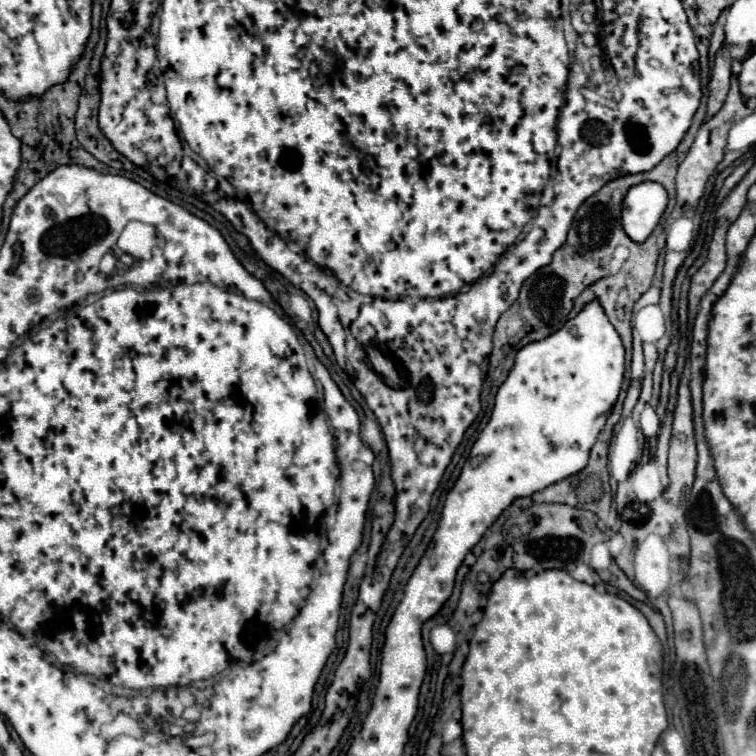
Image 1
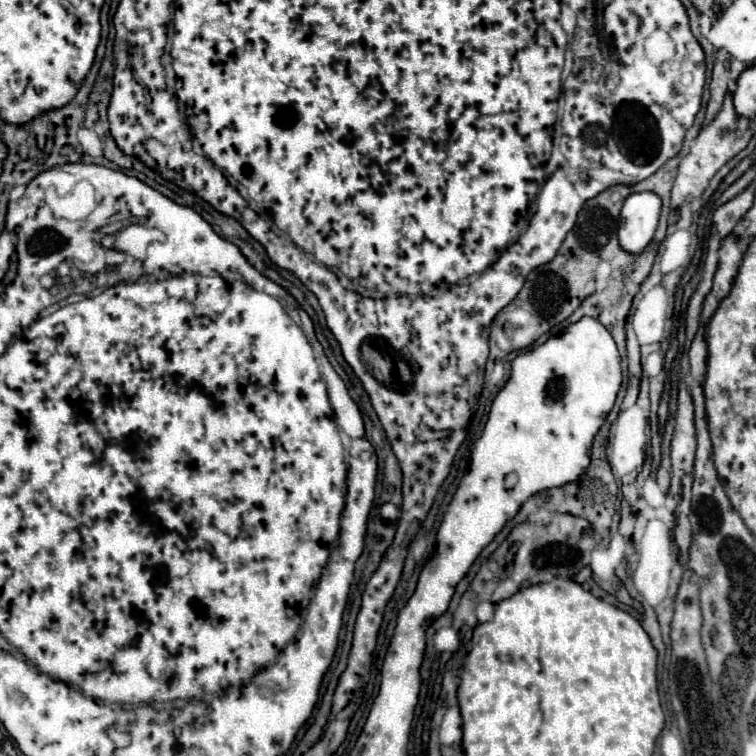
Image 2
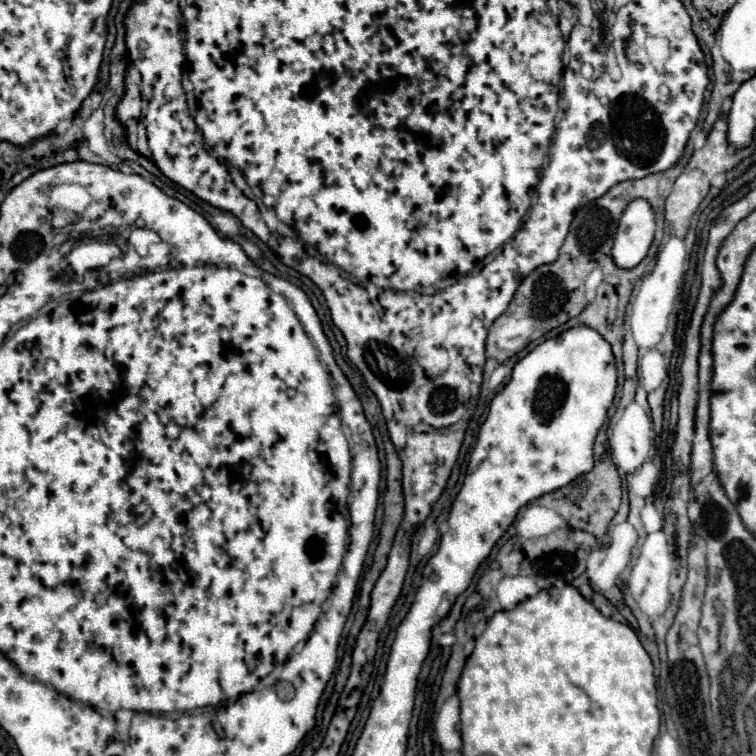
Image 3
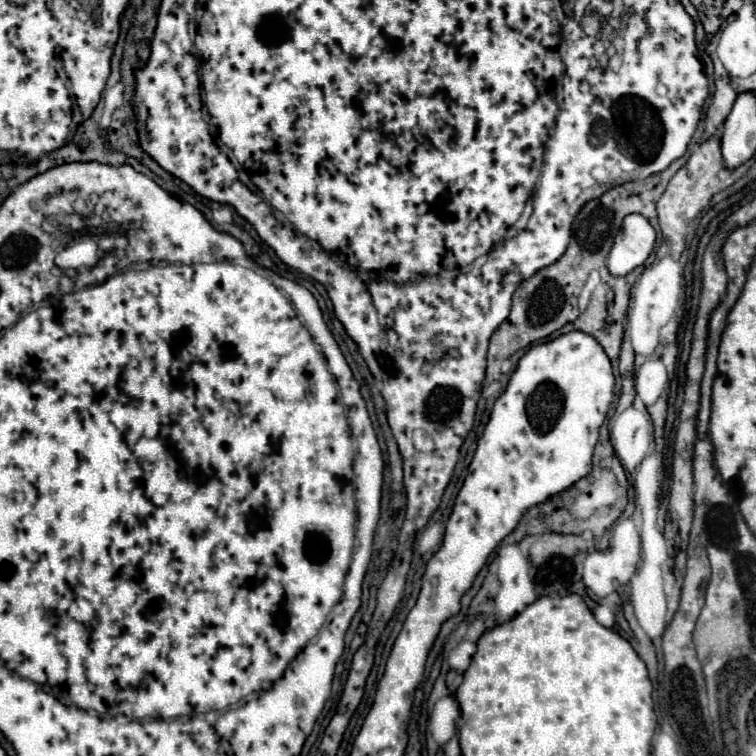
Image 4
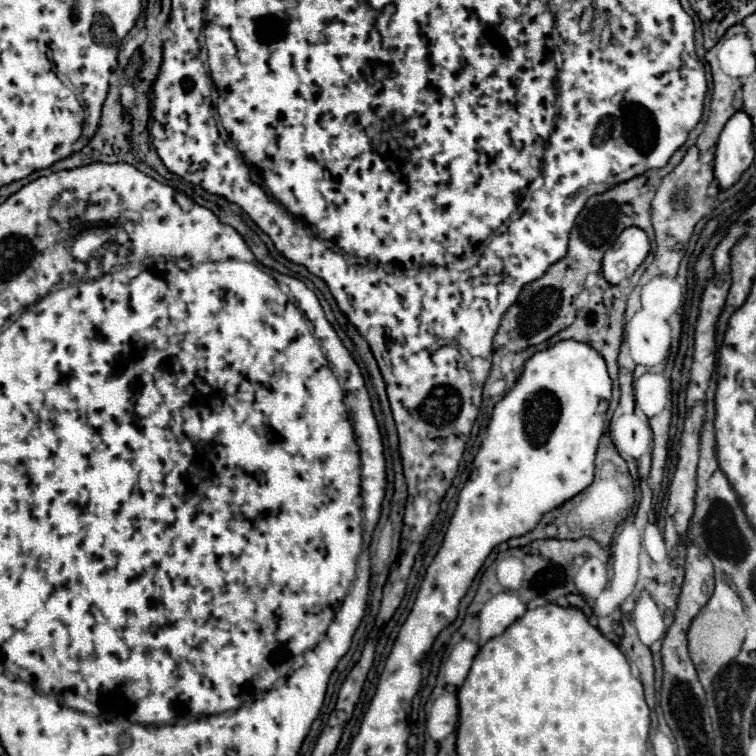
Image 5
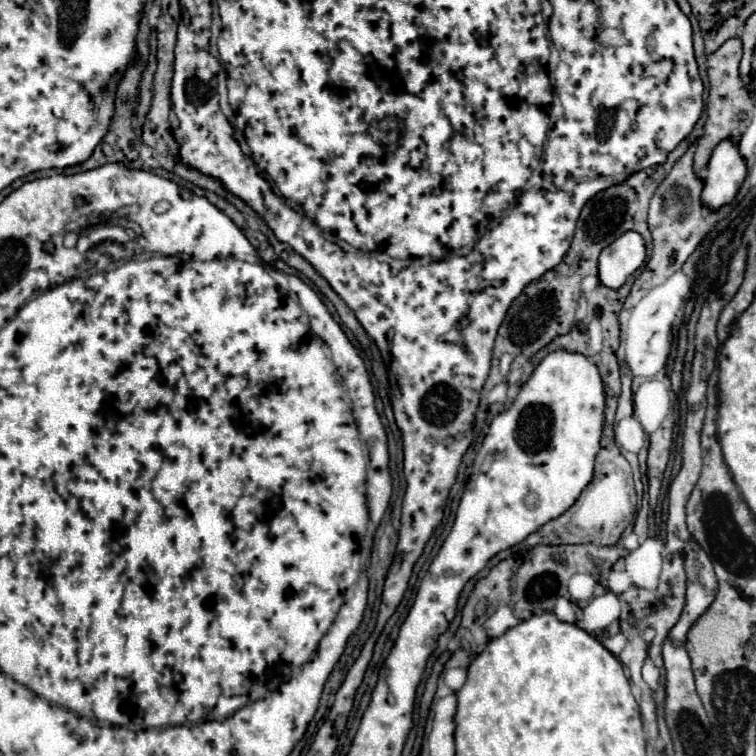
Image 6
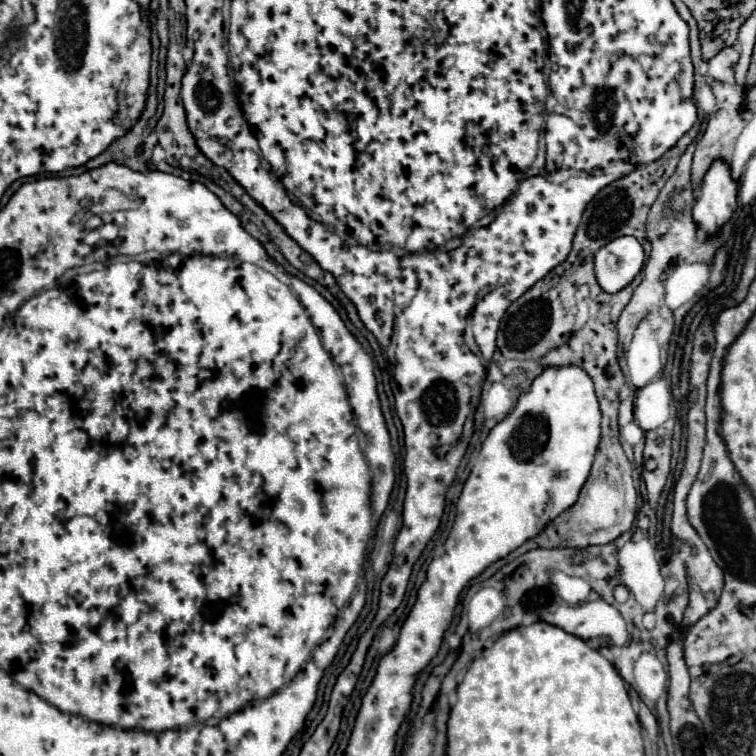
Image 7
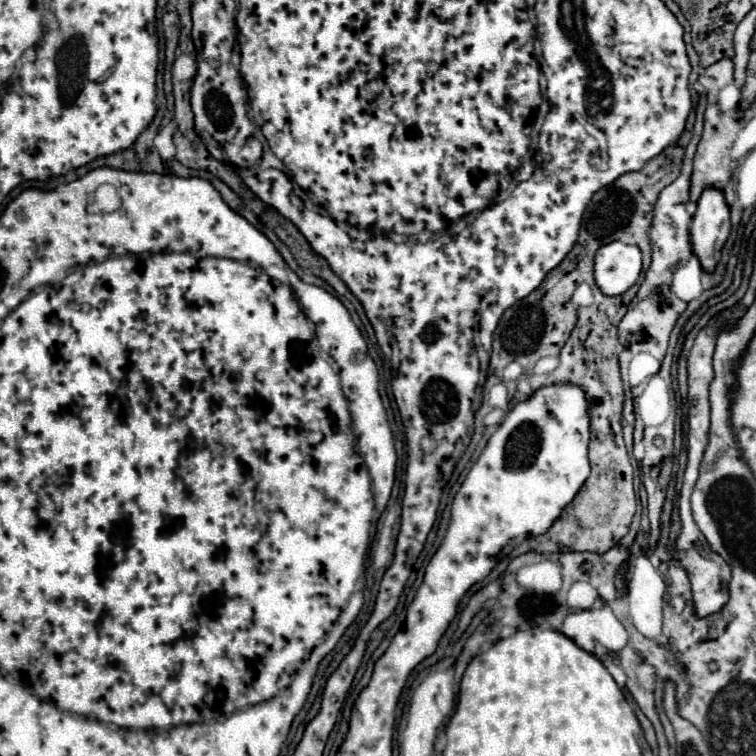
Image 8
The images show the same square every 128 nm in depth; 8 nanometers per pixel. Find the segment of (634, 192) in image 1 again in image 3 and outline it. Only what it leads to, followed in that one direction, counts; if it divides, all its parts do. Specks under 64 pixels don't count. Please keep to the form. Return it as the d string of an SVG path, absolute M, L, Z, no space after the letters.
M634 200L624 210L618 232L614 236L612 260L618 268L630 270L638 266L654 240L654 212L646 200Z

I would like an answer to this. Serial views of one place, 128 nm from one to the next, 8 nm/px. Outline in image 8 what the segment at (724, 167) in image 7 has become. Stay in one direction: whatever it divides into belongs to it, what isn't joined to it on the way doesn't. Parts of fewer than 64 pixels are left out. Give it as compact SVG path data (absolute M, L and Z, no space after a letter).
M708 188L698 200L698 210L690 226L692 252L698 256L704 272L714 272L720 262L720 250L730 234L730 208L720 190Z

